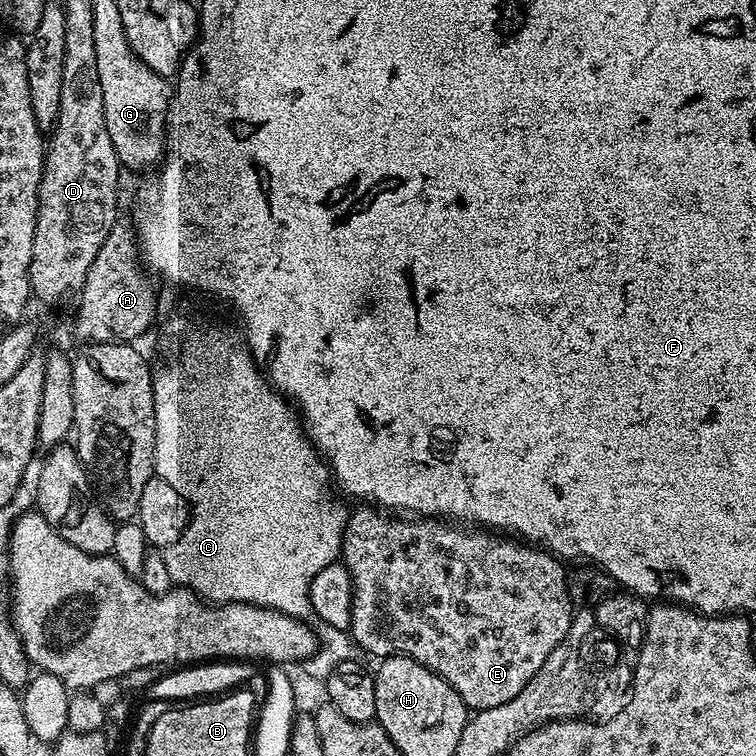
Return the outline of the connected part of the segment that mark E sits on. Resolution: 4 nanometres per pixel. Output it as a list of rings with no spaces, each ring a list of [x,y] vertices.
[[[376,506],[357,508],[360,509],[349,515],[348,525],[344,527],[342,549],[342,563],[348,567],[348,573],[352,576],[350,635],[357,649],[361,653],[369,652],[370,655],[376,656],[375,658],[408,656],[412,660],[416,660],[446,682],[450,682],[450,686],[454,686],[454,690],[470,710],[502,706],[513,700],[538,674],[543,663],[550,658],[550,654],[553,654],[555,648],[563,643],[571,628],[574,605],[568,596],[569,573],[566,571],[565,565],[543,547],[521,542],[508,534],[497,534],[492,530],[469,530],[467,527],[457,526],[444,518],[397,518]]]

